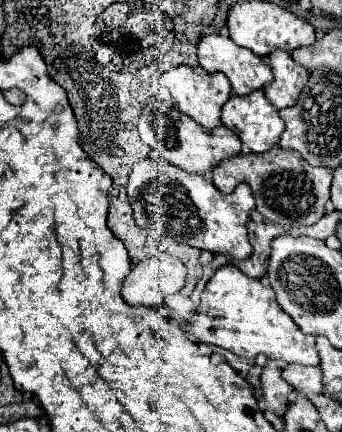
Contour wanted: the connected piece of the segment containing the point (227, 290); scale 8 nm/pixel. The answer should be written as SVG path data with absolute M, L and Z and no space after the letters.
M221 265L209 279L201 293L197 315L187 329L193 333L195 341L229 349L239 357L249 359L265 353L269 359L283 359L285 363L319 365L315 337L305 335L297 323L281 311L273 287L267 287L261 279L245 275L233 265Z

